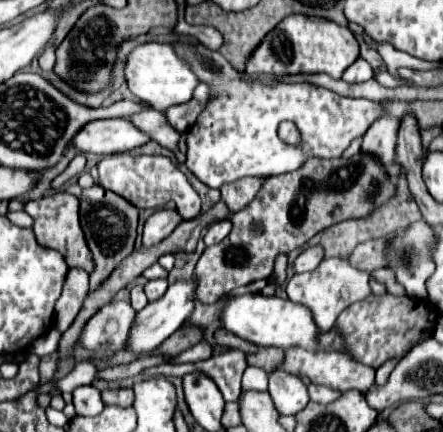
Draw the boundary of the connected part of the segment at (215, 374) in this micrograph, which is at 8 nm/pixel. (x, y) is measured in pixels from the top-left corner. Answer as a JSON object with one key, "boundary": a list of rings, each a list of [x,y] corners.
{"boundary":[[[225,350],[217,356],[211,356],[209,360],[203,362],[193,362],[193,364],[161,364],[155,368],[145,370],[147,376],[185,376],[185,374],[205,374],[209,376],[217,388],[221,390],[225,402],[235,402],[239,400],[241,392],[241,376],[247,368],[245,354],[239,350]]]}

